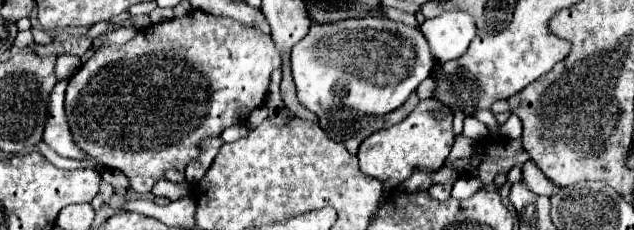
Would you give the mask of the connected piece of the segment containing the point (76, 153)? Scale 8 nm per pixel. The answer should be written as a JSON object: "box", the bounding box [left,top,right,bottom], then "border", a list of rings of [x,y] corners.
{"box":[42,81,86,159],"border":[[[58,81],[56,87],[50,93],[50,103],[48,103],[48,119],[44,127],[42,141],[54,149],[62,157],[72,157],[72,159],[84,159],[86,153],[80,147],[74,147],[66,115],[64,115],[64,91],[66,91],[68,81]]]}

